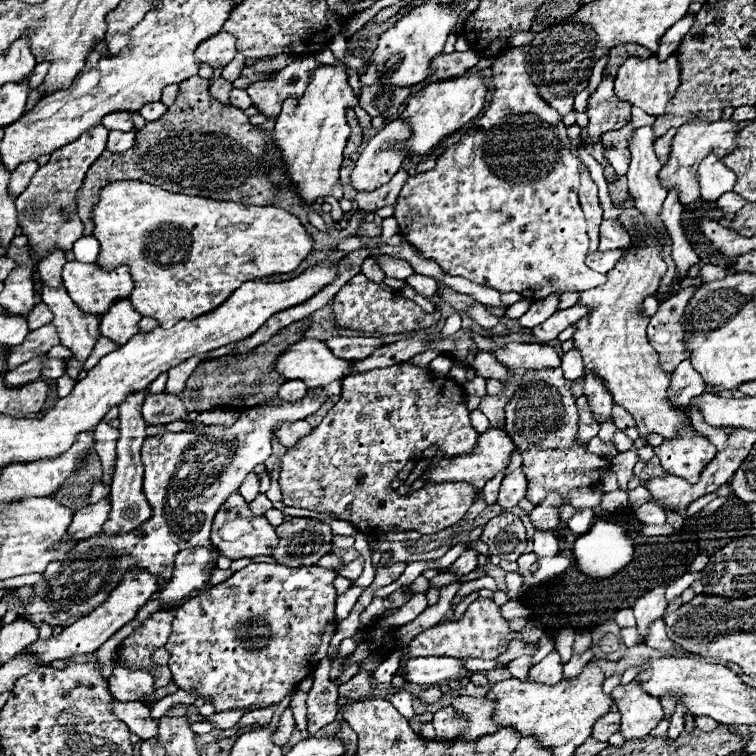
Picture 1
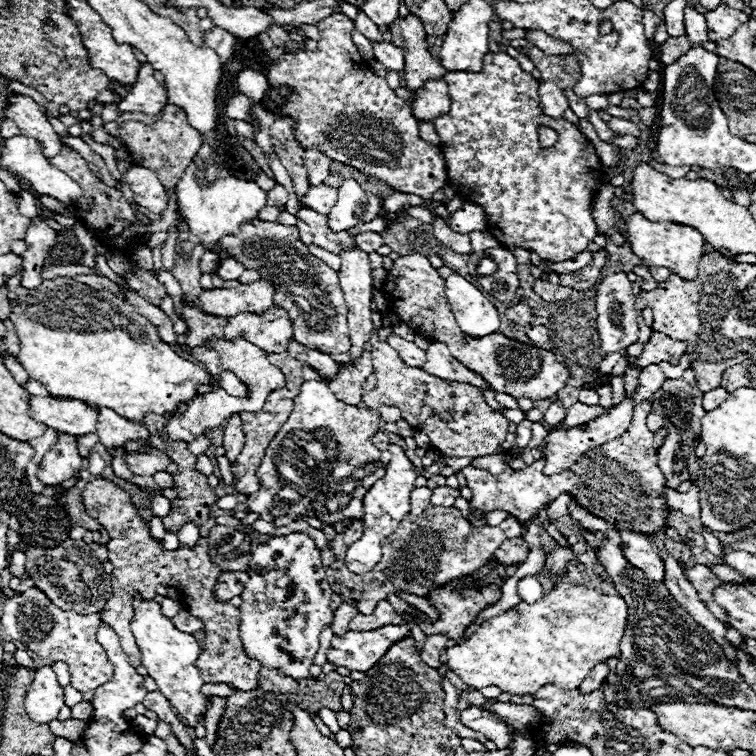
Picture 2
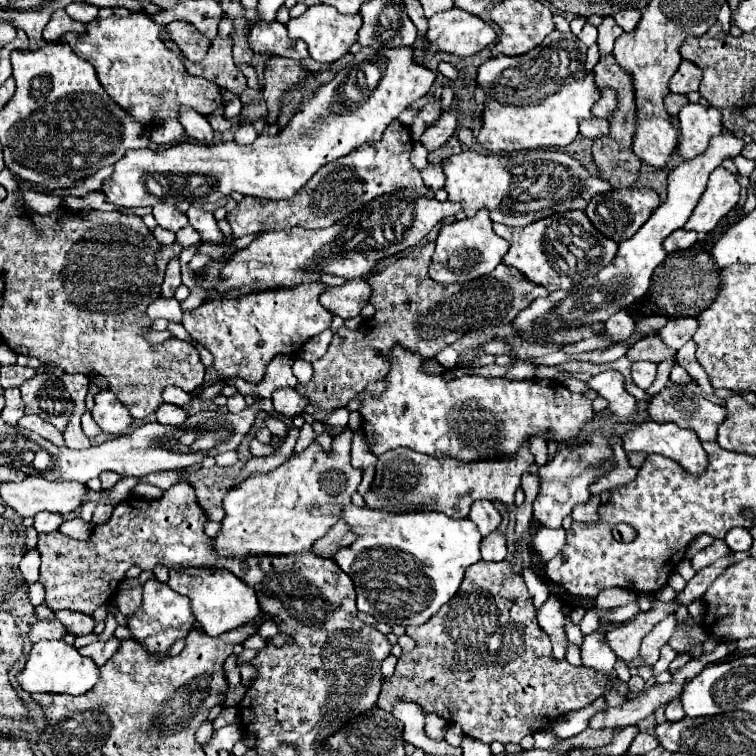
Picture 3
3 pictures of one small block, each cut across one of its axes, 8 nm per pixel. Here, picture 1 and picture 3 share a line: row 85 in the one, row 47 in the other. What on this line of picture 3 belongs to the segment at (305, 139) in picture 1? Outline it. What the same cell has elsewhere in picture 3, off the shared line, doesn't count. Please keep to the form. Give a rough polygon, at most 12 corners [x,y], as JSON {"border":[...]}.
{"border":[[310,6],[288,22],[318,62],[336,62],[358,40],[360,14]]}

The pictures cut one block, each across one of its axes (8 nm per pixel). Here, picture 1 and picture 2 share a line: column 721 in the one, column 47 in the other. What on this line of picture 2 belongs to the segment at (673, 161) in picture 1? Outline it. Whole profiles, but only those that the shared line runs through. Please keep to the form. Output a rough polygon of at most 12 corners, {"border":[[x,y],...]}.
{"border":[[14,94],[6,118],[22,136],[38,140],[50,158],[62,148],[32,98]]}

